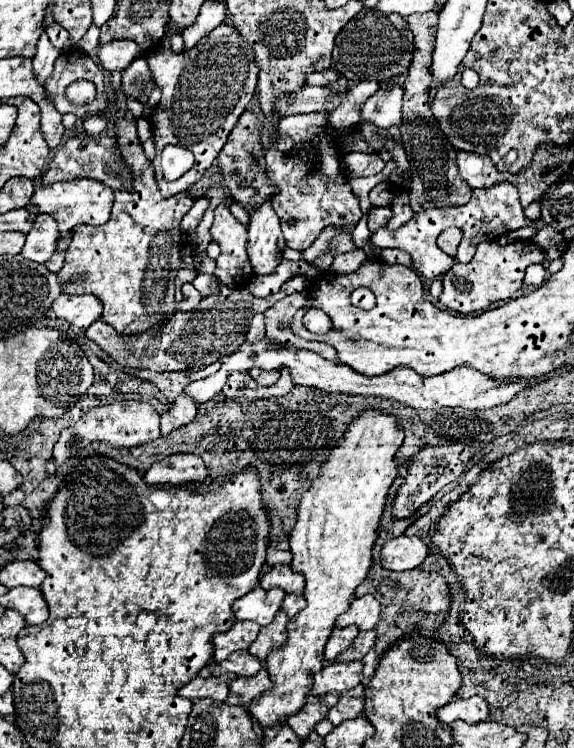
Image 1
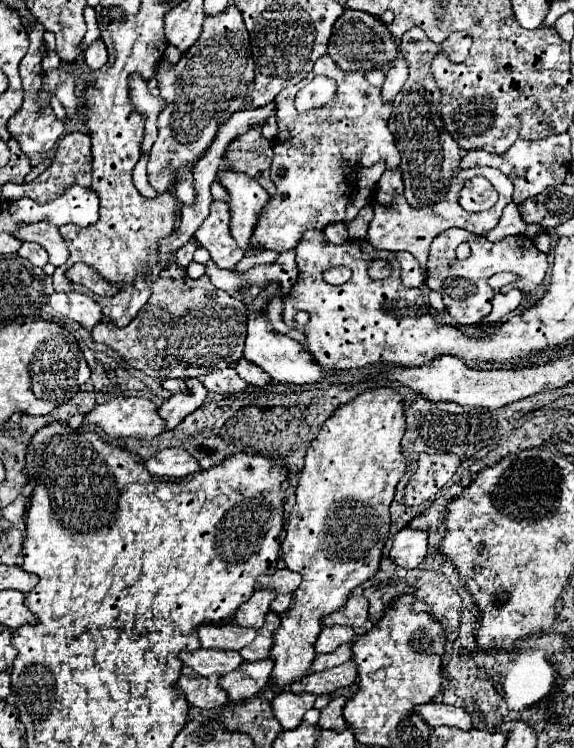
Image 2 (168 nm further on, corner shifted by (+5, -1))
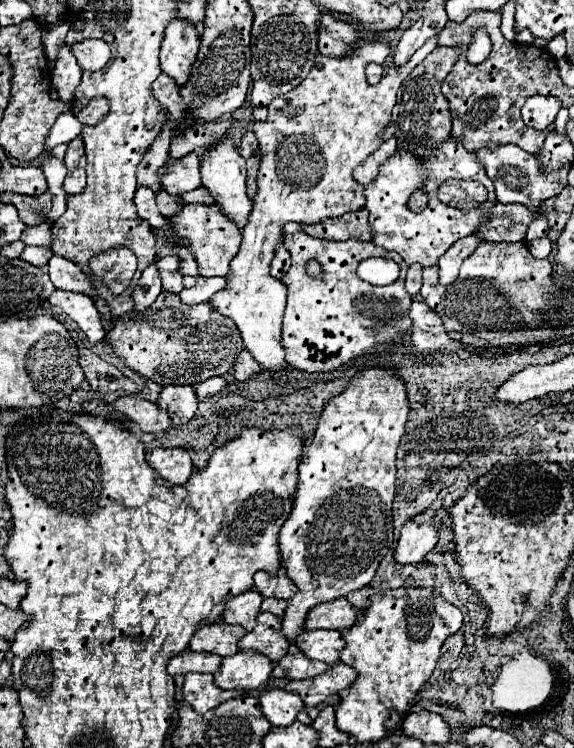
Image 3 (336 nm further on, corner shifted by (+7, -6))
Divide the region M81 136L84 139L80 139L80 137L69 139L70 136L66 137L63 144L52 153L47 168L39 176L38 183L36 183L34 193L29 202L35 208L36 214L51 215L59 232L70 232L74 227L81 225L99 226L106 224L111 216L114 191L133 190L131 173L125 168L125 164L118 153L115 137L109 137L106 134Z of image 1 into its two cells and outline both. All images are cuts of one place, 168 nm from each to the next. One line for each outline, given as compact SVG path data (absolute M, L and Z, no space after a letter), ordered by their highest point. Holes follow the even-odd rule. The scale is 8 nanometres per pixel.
M108 135L87 136L80 137L70 136L64 139L63 144L57 148L48 162L44 173L39 176L38 183L43 186L53 185L56 182L69 181L76 178L92 179L93 181L100 181L100 183L116 190L133 190L133 179L129 170L125 168L116 145L115 137Z
M76 178L69 181L56 182L43 186L36 183L34 193L29 204L36 210L36 214L51 215L56 222L59 232L72 231L74 227L104 225L110 219L114 190L92 179Z

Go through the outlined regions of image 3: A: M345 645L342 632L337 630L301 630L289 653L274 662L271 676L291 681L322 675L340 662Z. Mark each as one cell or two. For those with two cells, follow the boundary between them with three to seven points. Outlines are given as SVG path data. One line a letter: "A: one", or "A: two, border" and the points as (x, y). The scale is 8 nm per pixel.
A: two, border (293, 647), (310, 658), (315, 658), (332, 665)

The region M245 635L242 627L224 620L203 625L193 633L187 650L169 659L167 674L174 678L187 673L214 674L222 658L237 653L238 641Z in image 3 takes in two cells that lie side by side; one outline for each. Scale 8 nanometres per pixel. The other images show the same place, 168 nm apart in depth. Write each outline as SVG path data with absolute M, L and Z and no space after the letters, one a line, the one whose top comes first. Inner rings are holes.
M224 620L203 625L196 629L189 642L189 649L225 658L237 653L238 641L246 632L238 625L230 625Z
M187 648L185 652L171 657L167 665L167 674L171 677L185 676L187 673L210 673L217 672L221 665L222 657L219 655L195 652Z

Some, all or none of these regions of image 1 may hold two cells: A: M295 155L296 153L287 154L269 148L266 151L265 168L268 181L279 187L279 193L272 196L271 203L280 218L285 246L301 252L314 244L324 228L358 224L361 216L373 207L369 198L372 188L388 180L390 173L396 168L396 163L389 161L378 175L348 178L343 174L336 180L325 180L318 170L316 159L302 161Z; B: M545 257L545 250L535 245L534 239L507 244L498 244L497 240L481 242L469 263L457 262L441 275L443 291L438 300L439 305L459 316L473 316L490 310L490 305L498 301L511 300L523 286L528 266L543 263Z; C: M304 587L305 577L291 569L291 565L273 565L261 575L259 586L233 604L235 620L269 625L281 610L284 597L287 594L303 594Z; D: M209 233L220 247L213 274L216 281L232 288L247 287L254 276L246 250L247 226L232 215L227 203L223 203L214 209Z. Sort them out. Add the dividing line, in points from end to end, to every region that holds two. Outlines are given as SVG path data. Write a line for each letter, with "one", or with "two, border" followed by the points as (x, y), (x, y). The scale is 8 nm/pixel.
A: two, border (349, 178), (347, 181), (358, 199), (359, 209), (363, 214)
B: one
C: two, border (258, 586), (265, 589), (277, 587), (286, 594)
D: one

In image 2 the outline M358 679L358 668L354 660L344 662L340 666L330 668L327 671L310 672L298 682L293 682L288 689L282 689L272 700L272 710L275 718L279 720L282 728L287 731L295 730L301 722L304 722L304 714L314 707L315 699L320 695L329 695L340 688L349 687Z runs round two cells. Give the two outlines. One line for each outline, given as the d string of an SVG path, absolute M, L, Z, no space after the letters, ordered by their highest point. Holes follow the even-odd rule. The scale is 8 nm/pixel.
M352 659L327 671L310 672L298 682L293 682L289 689L294 694L329 695L340 688L351 686L357 679L358 668Z
M282 689L272 700L272 710L282 728L295 730L304 722L304 714L314 707L316 694L294 694L290 689Z

